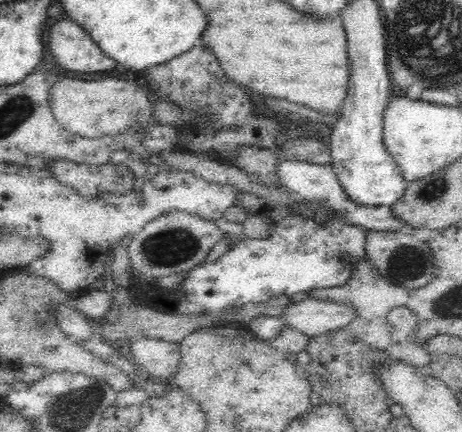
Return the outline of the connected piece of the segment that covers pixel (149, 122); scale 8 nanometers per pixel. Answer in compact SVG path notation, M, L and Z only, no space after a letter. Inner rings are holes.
M60 77L48 93L48 104L56 121L65 130L83 138L99 138L110 134L119 134L128 128L142 128L142 133L146 134L140 146L148 150L150 156L159 155L161 151L180 151L179 149L179 128L172 124L160 123L153 116L152 101L149 100L150 91L136 81L128 79L118 79L118 77L108 77L108 79L98 79L98 81L80 81L80 79L66 79Z

